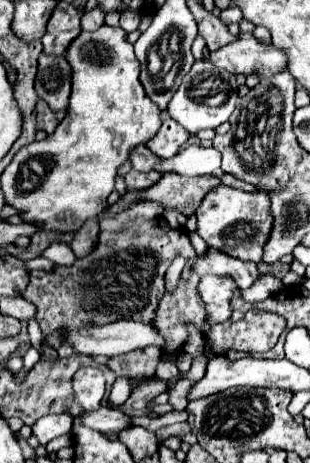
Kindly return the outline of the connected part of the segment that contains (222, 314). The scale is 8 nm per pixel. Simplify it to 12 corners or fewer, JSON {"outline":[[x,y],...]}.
{"outline":[[205,275],[199,295],[207,319],[231,317],[237,283],[229,275]]}

